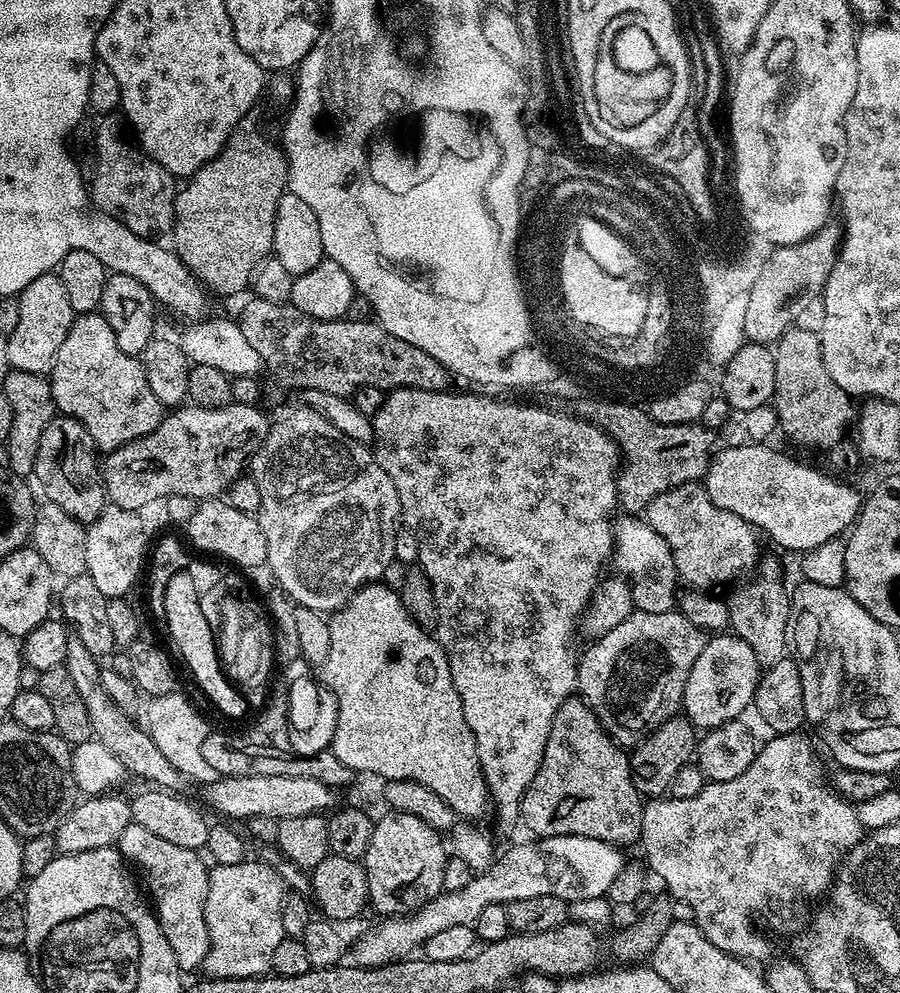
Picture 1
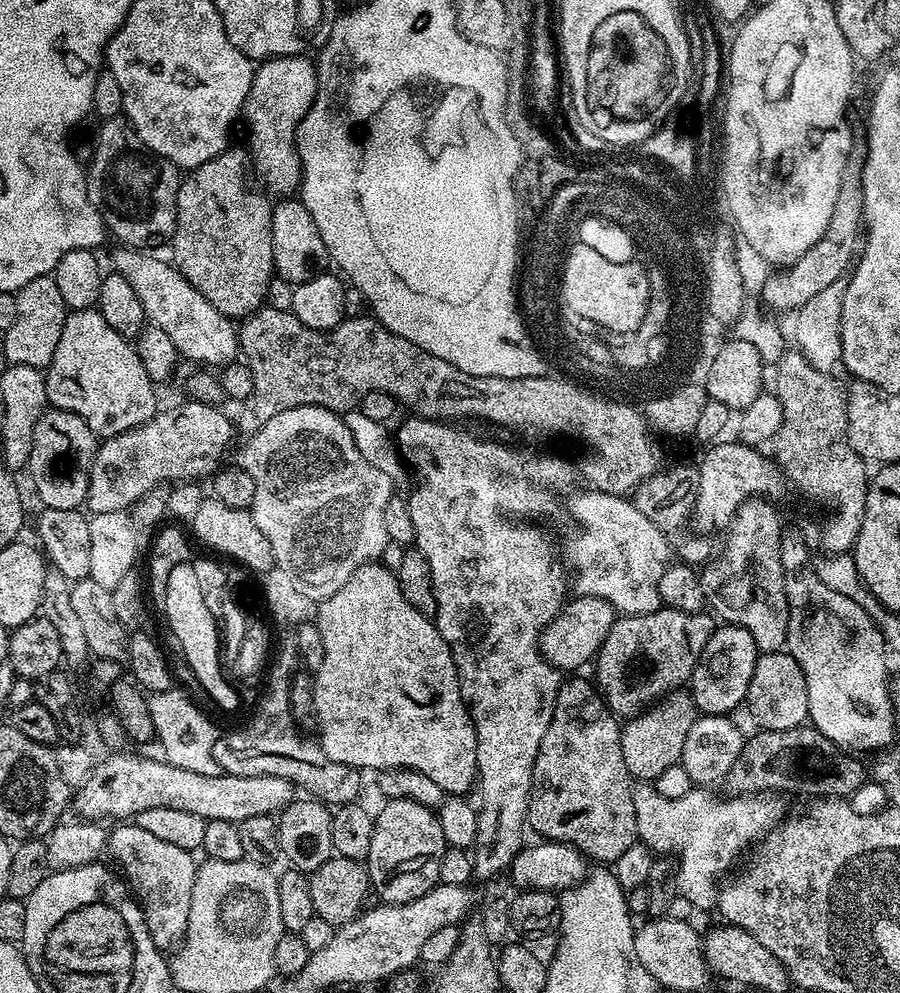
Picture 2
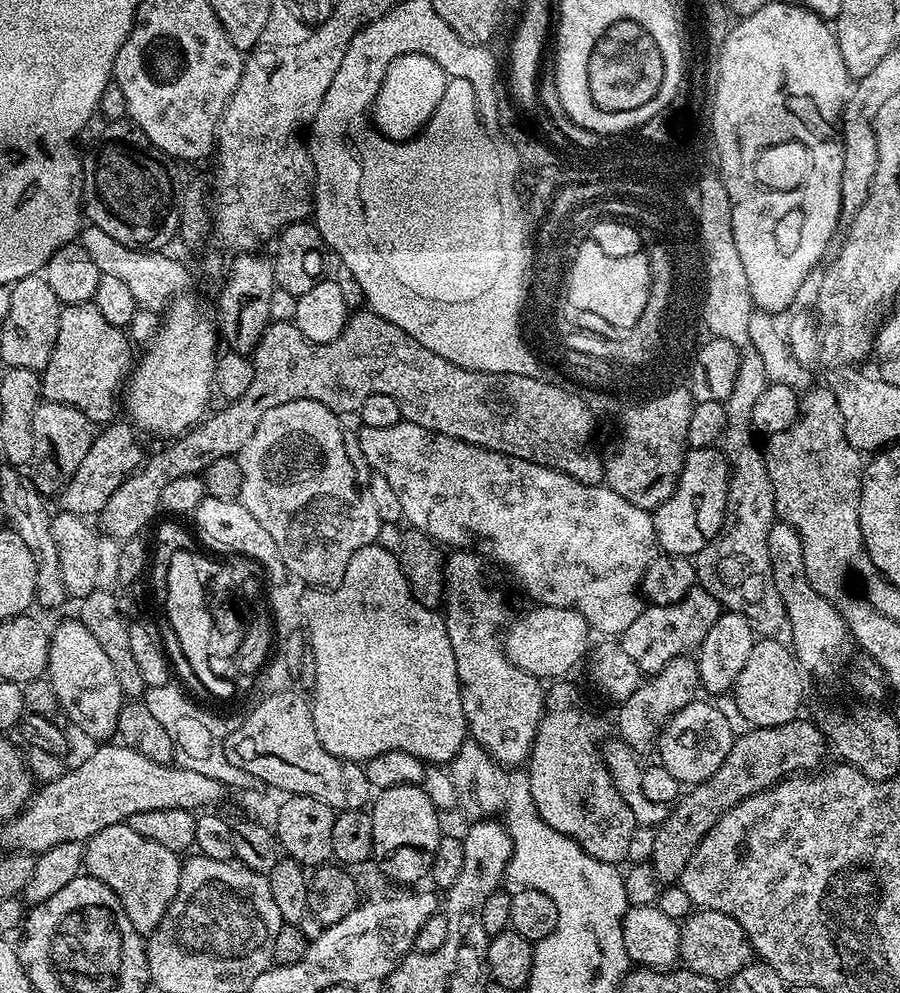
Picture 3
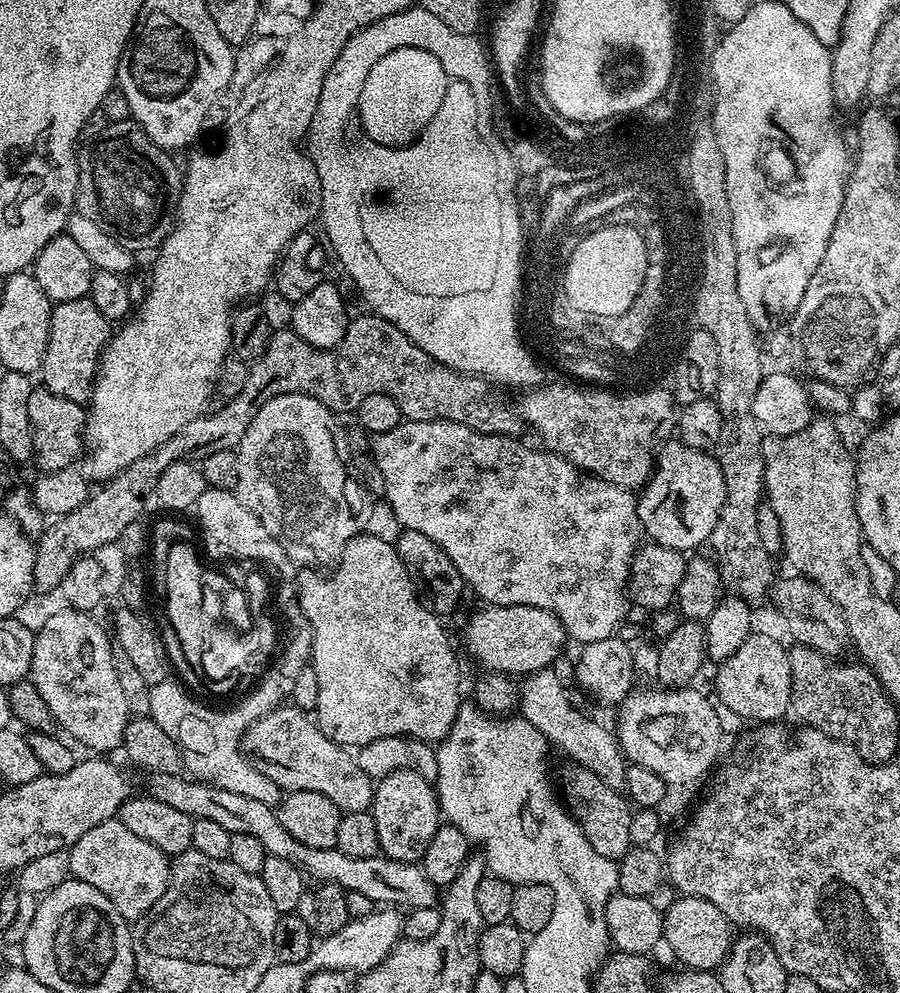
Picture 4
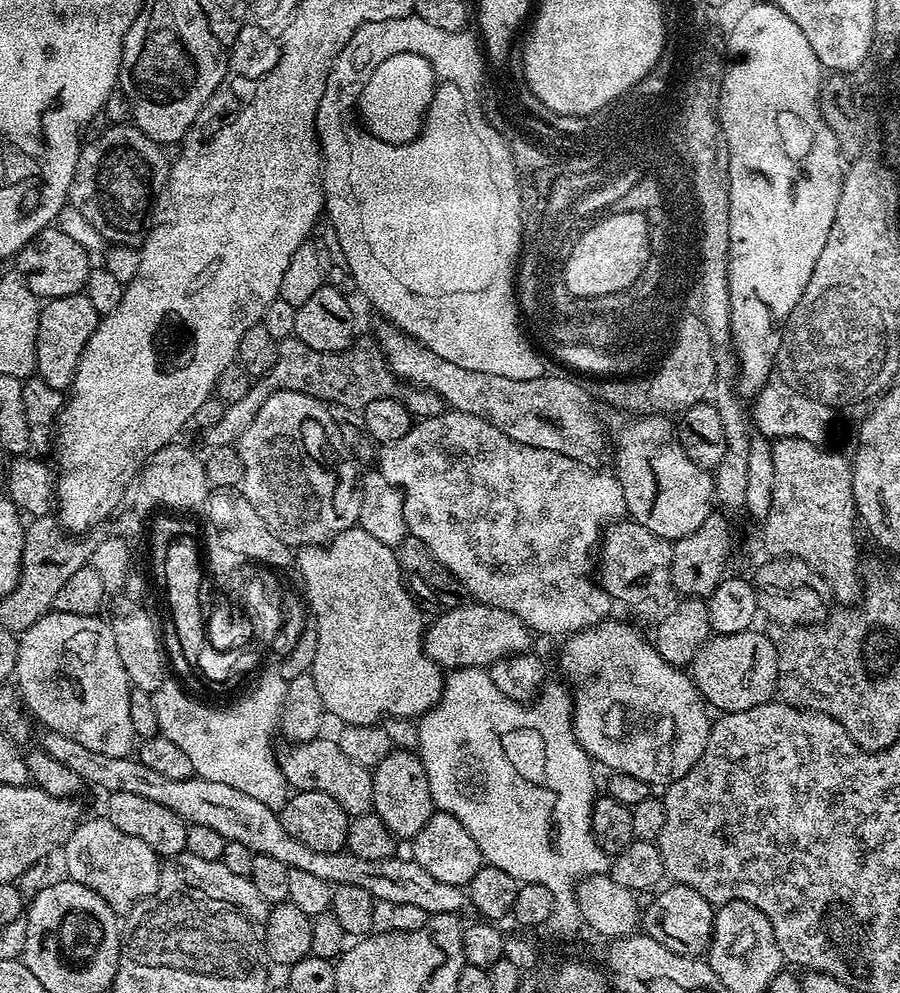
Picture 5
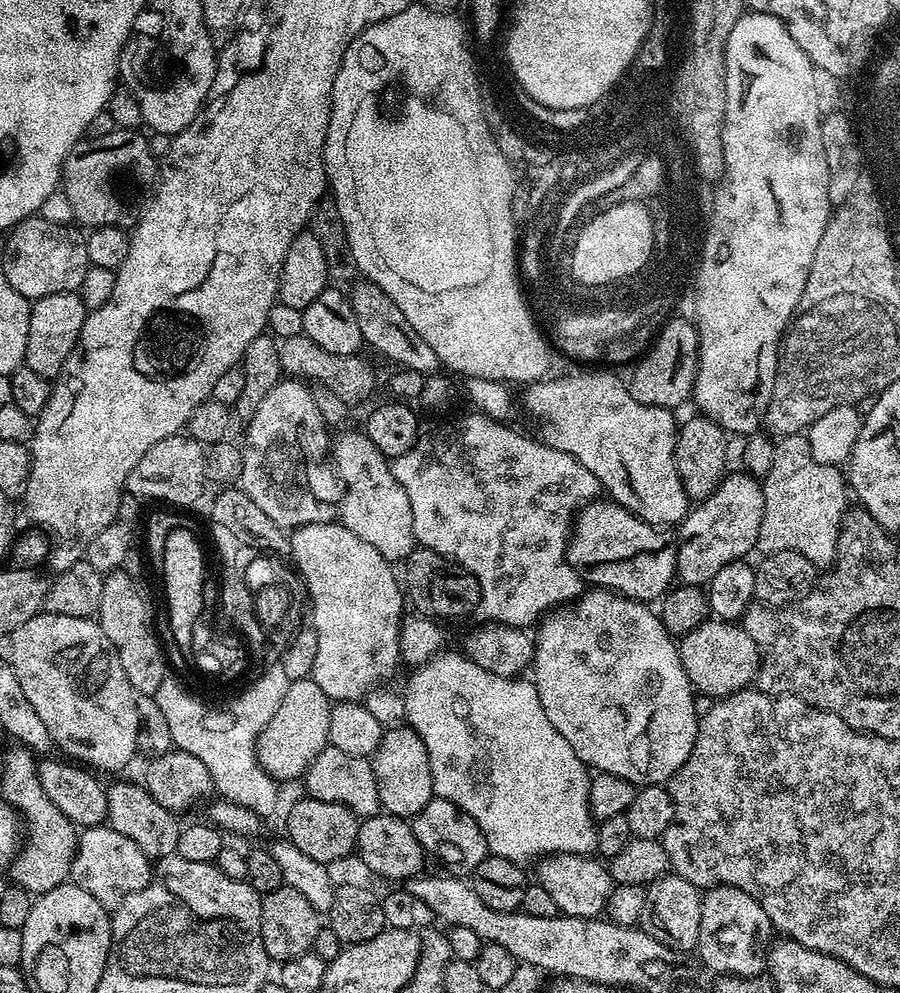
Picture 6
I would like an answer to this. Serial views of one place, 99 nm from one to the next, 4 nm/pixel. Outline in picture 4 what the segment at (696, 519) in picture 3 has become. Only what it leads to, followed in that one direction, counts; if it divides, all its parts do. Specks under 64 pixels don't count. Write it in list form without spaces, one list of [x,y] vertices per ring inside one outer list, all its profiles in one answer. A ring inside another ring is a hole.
[[[681,447],[680,464],[661,463],[637,499],[636,509],[643,535],[653,544],[691,553],[699,544],[707,545],[726,502],[726,482],[711,451]]]

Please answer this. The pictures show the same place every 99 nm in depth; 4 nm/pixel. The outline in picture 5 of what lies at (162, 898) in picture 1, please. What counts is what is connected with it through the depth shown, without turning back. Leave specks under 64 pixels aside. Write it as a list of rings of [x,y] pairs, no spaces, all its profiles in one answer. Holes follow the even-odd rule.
[[[106,818],[81,819],[74,834],[70,834],[64,843],[62,855],[64,868],[68,871],[65,872],[67,879],[94,890],[94,894],[98,894],[98,898],[102,898],[102,902],[106,902],[106,906],[118,914],[127,914],[134,905],[150,898],[150,894],[158,890],[162,867],[160,855],[150,850],[146,842],[131,834],[122,834],[122,830],[118,830],[118,826]]]

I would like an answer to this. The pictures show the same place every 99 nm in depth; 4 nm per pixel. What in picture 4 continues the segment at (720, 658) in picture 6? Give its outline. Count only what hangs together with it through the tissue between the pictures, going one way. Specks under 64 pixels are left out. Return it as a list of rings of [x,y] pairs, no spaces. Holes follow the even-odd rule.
[[[759,632],[749,636],[746,642],[742,642],[742,646],[738,646],[738,650],[734,650],[734,654],[730,654],[730,658],[719,661],[717,668],[720,669],[716,672],[717,697],[715,696],[715,699],[721,705],[724,703],[734,715],[741,716],[744,720],[780,722],[785,719],[784,715],[789,715],[792,707],[792,671],[788,661],[789,649],[783,648],[774,637]]]

